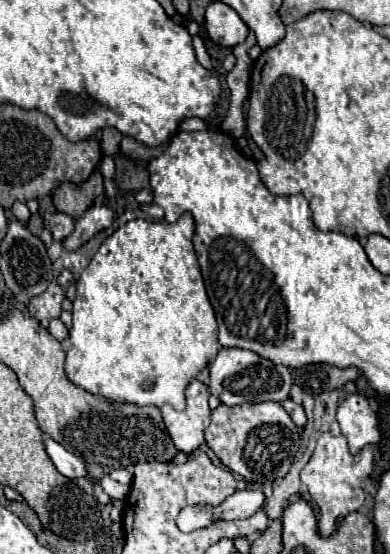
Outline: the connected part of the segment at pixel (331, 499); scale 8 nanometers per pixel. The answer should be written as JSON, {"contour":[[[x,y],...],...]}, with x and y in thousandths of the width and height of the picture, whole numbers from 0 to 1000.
{"contour":[[[823,782],[823,789],[813,792],[813,807],[792,836],[772,850],[772,868],[787,875],[797,901],[823,919],[818,962],[828,969],[844,969],[859,958],[869,933],[885,933],[931,912],[931,865],[956,850],[956,814],[956,807],[936,807],[921,821],[900,821],[890,796],[879,789],[854,789],[849,782]]]}

